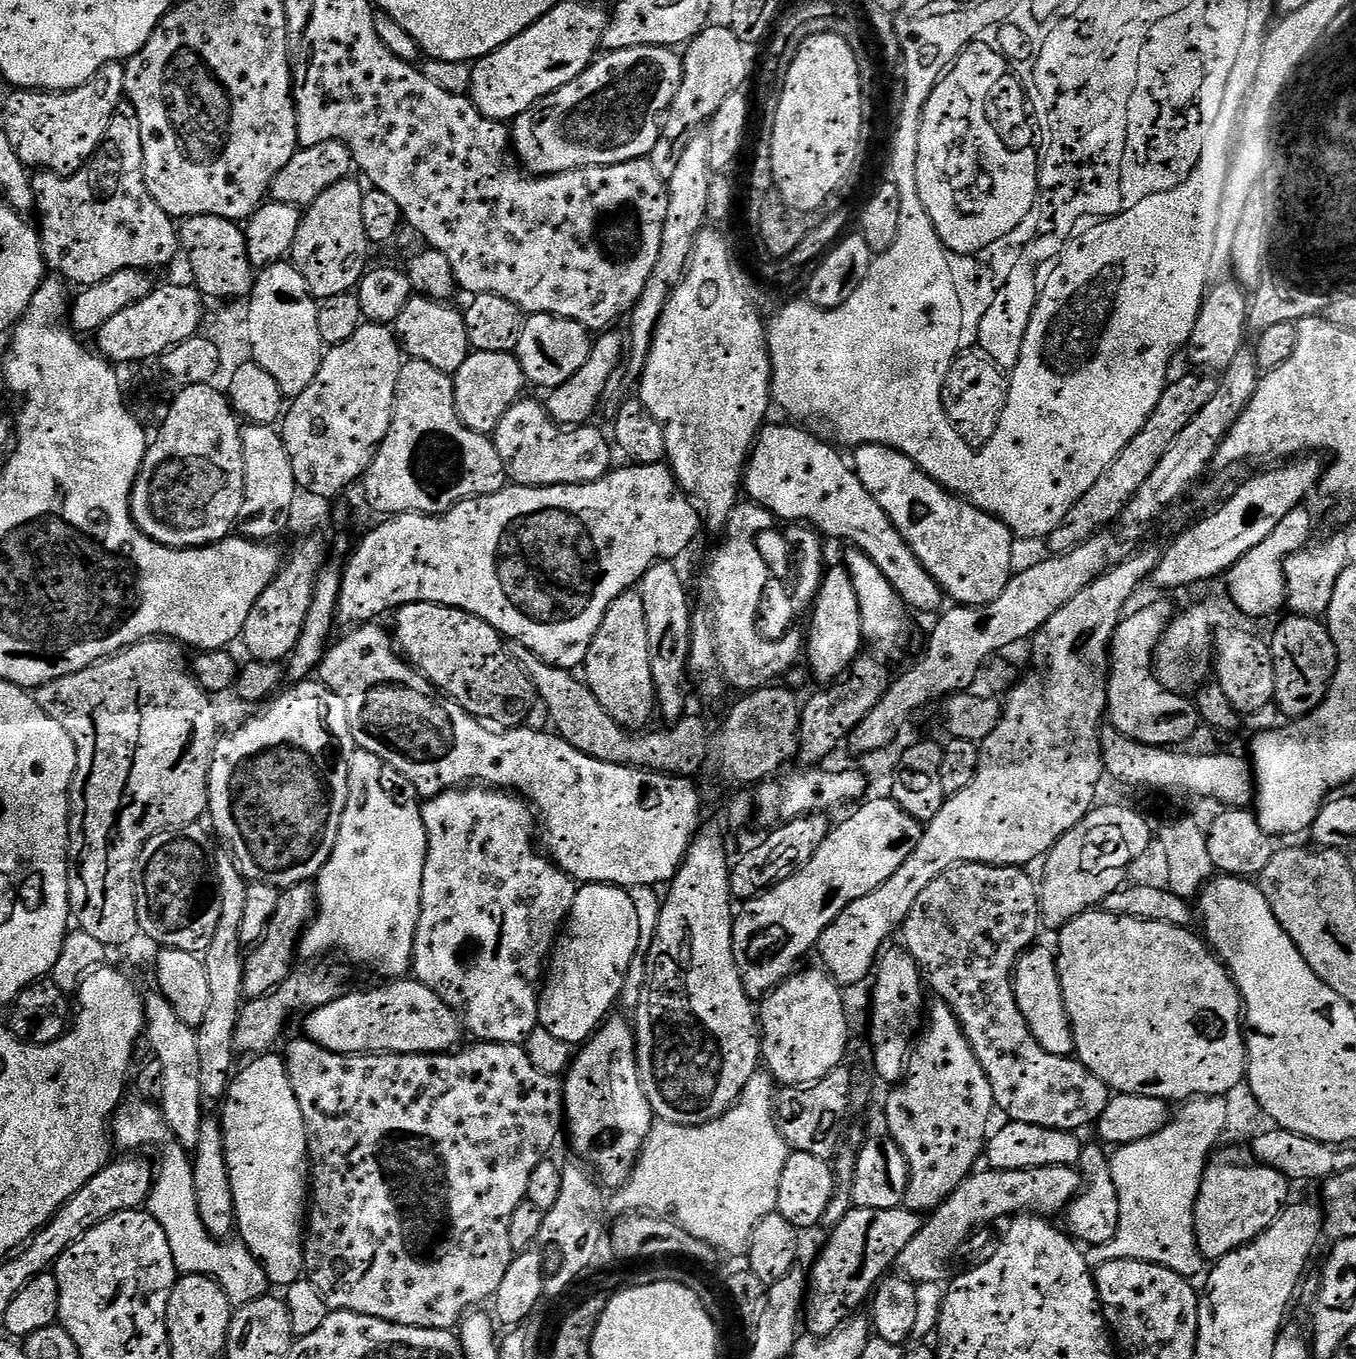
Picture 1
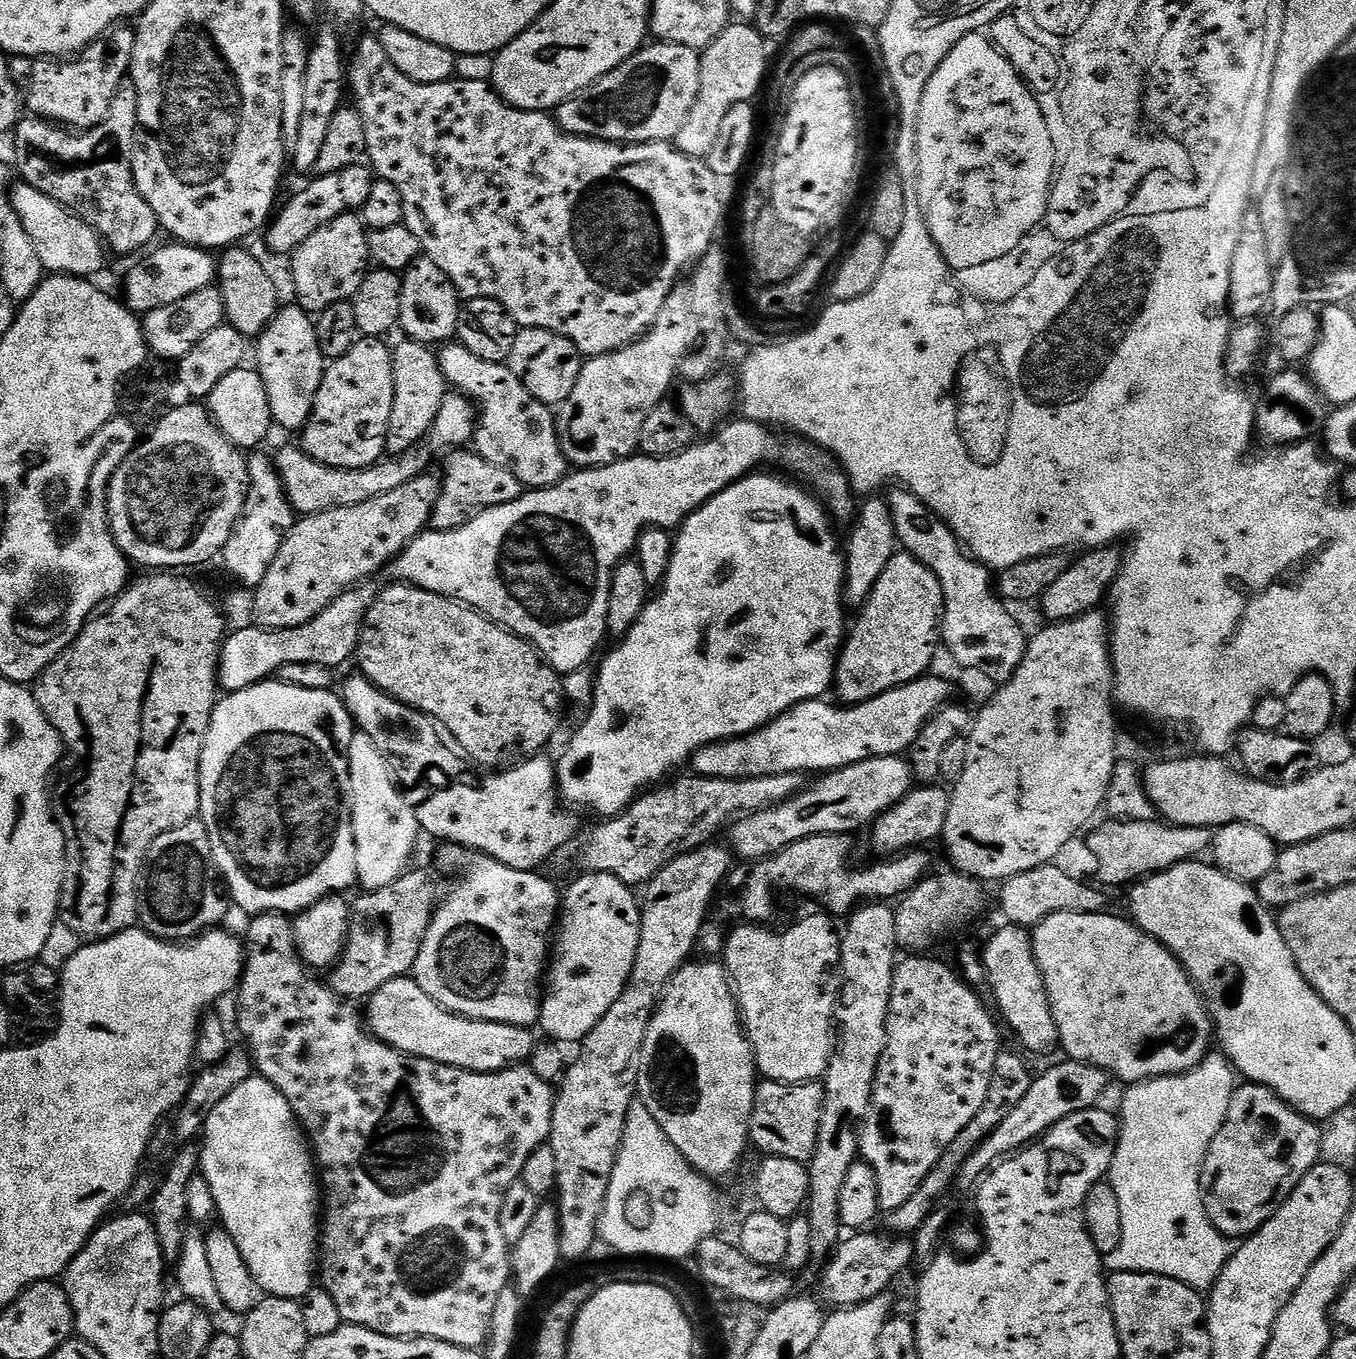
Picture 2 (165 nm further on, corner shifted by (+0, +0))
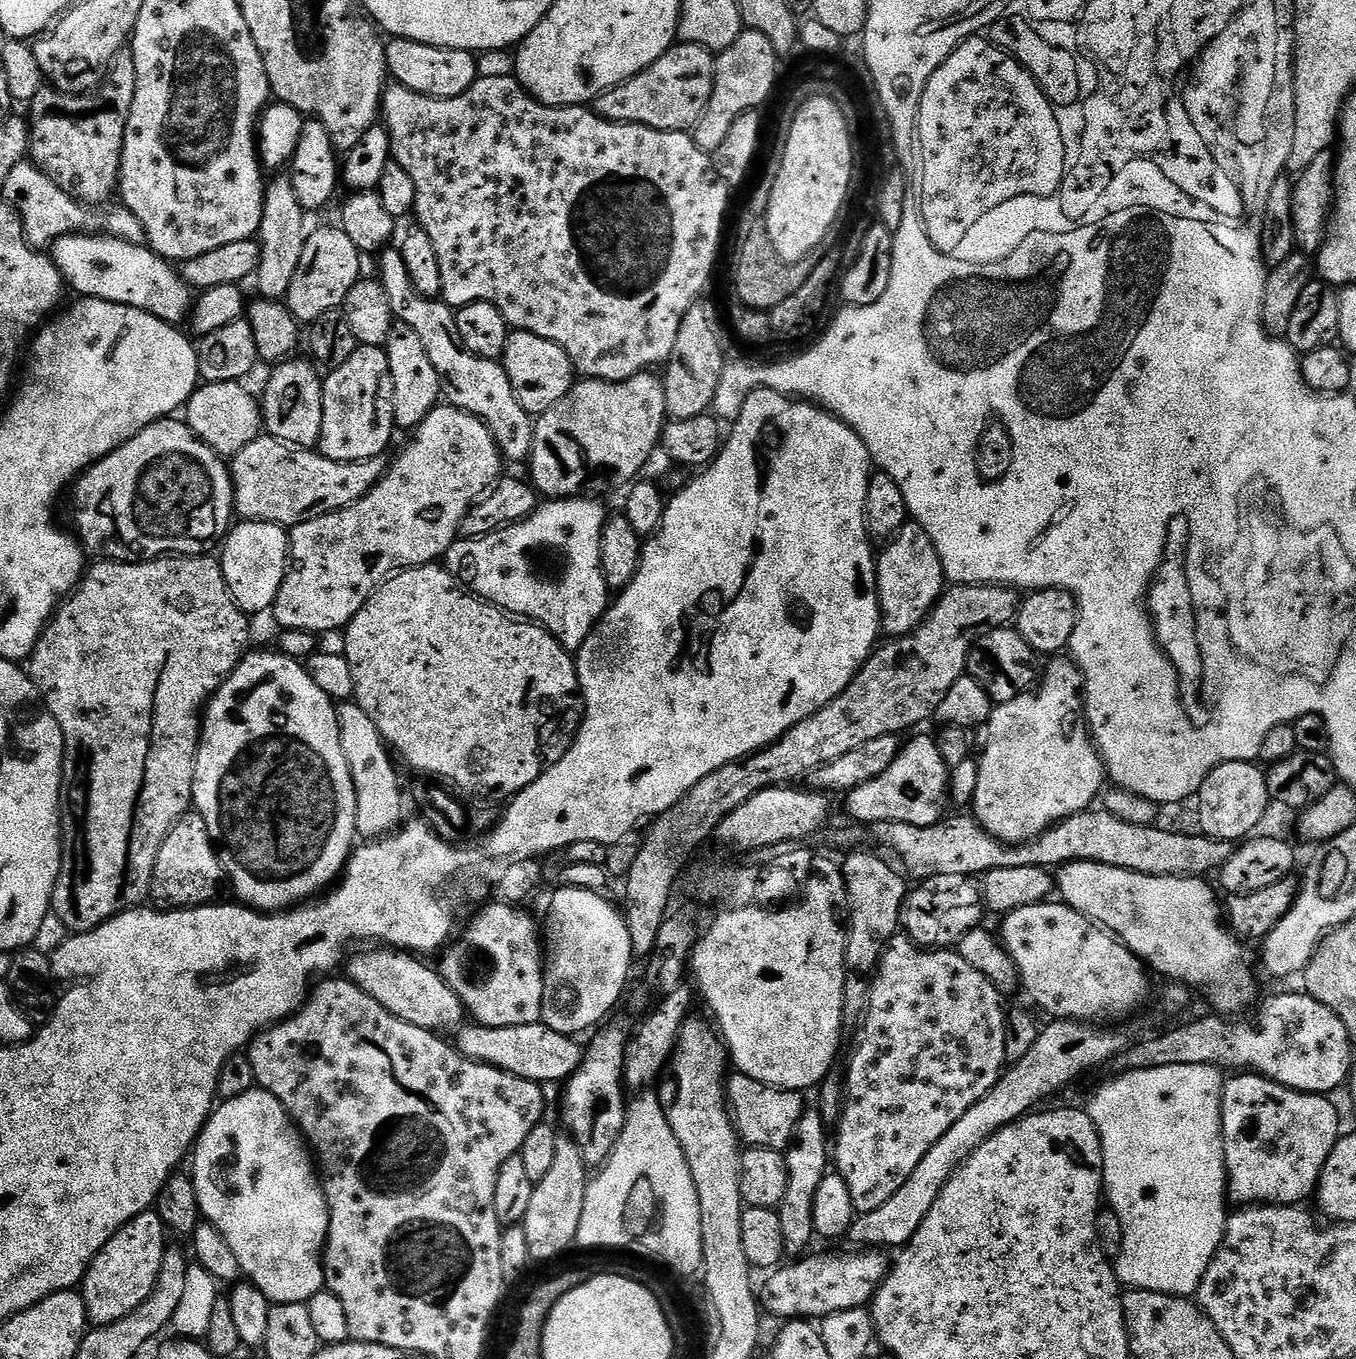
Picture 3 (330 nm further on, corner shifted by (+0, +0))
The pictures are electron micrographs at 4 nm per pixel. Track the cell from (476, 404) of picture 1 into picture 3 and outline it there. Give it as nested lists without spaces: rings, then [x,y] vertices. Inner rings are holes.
[[[262,434],[231,457],[234,512],[241,521],[295,526],[357,504],[388,473],[389,463],[387,455],[358,462],[338,462],[326,458],[319,450],[295,448]]]

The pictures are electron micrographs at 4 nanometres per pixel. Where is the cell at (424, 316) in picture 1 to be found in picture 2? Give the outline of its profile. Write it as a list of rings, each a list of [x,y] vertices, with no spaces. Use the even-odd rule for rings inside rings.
[[[421,258],[404,269],[402,273],[402,310],[398,328],[399,331],[404,331],[403,335],[407,339],[429,346],[443,346],[455,341],[461,307],[462,301],[460,295],[456,293],[456,287],[452,285],[450,278],[446,278],[446,274],[442,274],[442,270],[438,270],[438,266],[434,266],[432,260]]]

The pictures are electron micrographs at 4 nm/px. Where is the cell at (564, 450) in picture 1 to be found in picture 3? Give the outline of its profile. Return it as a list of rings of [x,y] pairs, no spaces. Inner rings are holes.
[[[389,246],[379,253],[380,273],[378,279],[382,290],[386,290],[386,298],[390,301],[390,310],[399,323],[411,326],[422,341],[422,347],[430,358],[434,370],[438,370],[440,390],[443,399],[451,407],[474,414],[490,430],[500,448],[500,455],[505,461],[523,465],[532,453],[533,417],[518,402],[514,390],[510,386],[510,378],[506,374],[500,360],[487,360],[467,352],[458,336],[456,312],[444,303],[443,299],[418,294],[414,282],[410,282],[410,270],[406,270],[406,262],[402,262],[399,247]]]

